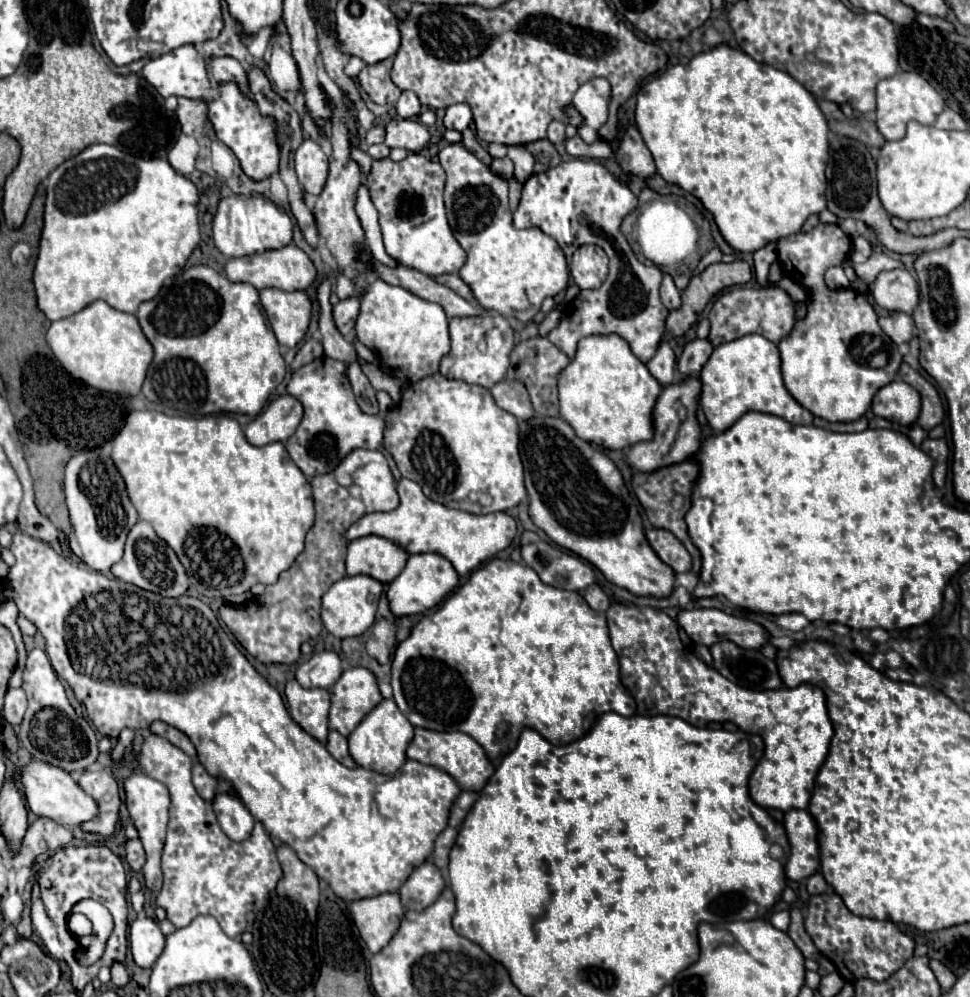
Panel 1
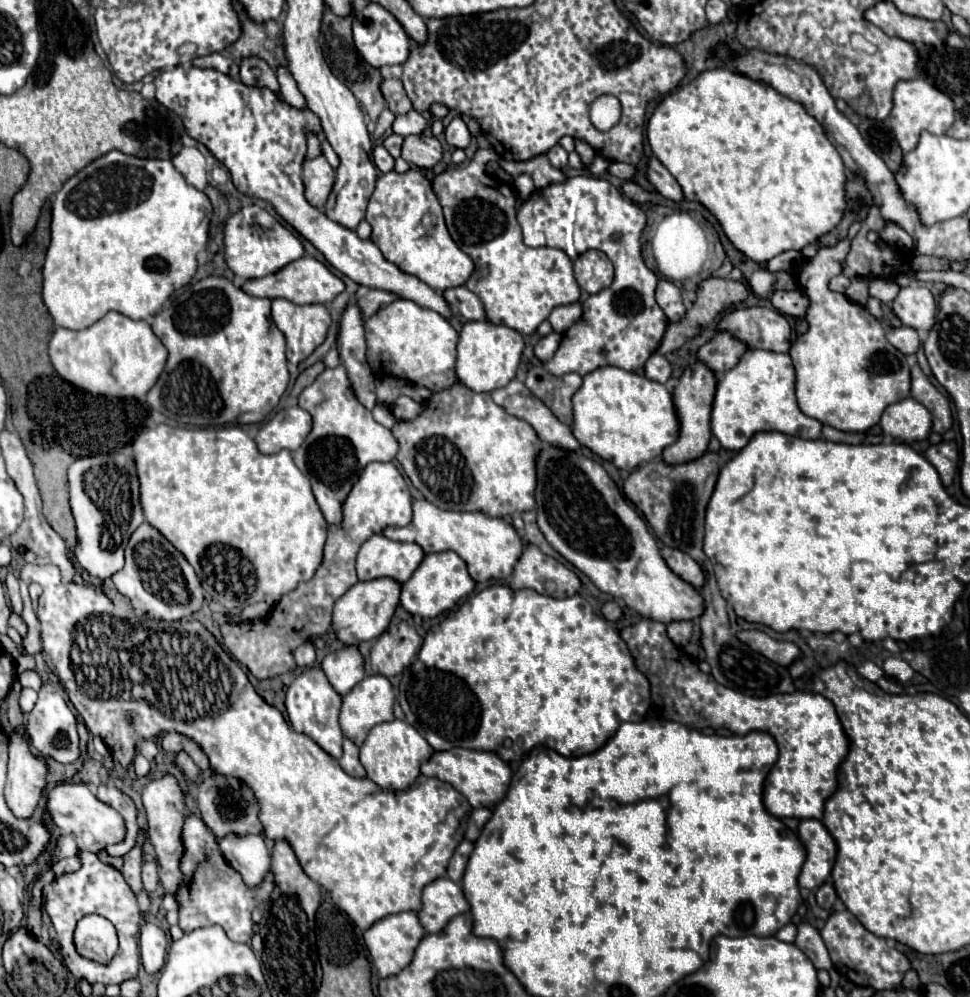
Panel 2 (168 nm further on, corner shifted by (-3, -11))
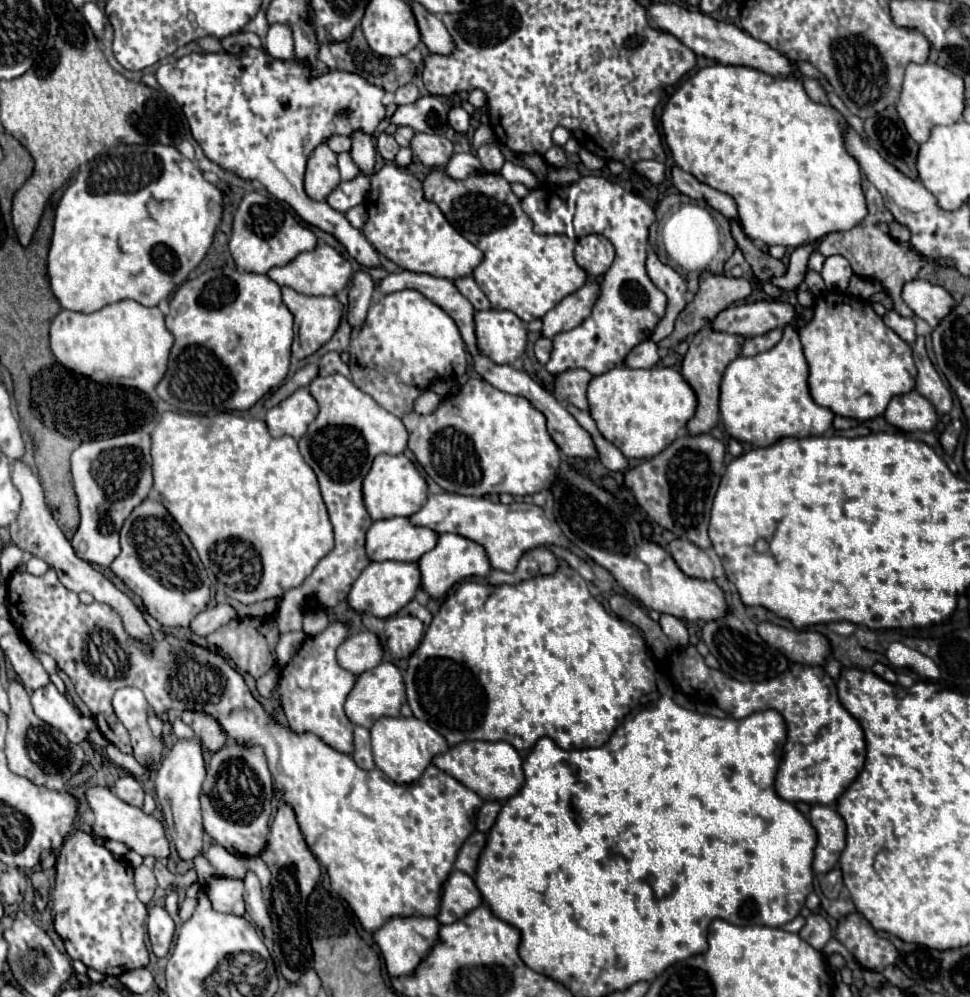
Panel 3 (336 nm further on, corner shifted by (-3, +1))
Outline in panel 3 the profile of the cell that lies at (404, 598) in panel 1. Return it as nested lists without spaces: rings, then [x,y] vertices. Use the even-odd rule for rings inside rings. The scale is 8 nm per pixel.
[[[454,533],[440,535],[436,547],[420,557],[418,567],[420,567],[420,575],[422,575],[422,581],[420,581],[422,589],[432,599],[442,599],[448,593],[448,589],[452,585],[456,585],[458,581],[462,581],[466,577],[486,577],[492,569],[482,545],[476,545],[474,541],[468,541],[466,537],[460,537]]]

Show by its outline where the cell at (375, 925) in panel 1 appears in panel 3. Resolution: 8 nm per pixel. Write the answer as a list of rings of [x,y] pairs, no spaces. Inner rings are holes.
[[[390,917],[378,931],[374,931],[374,941],[382,951],[382,957],[386,961],[386,969],[392,977],[412,973],[416,965],[420,963],[420,957],[432,949],[438,937],[440,923],[434,917]]]

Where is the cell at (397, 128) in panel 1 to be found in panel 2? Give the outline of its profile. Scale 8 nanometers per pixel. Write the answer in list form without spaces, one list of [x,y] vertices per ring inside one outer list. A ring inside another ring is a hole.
[[[430,131],[410,135],[404,139],[402,157],[420,169],[432,169],[442,159],[442,145]]]

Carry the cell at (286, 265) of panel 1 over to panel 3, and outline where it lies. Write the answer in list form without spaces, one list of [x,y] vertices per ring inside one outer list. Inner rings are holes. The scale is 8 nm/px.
[[[318,243],[316,249],[300,253],[296,259],[292,259],[290,263],[282,265],[282,267],[274,267],[266,273],[272,281],[276,281],[280,287],[292,287],[298,293],[304,295],[334,295],[336,291],[344,289],[346,283],[352,277],[352,267],[350,263],[330,245],[326,243]]]

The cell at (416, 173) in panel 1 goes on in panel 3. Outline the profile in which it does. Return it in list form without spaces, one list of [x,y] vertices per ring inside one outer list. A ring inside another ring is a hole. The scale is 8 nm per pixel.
[[[384,165],[374,173],[366,211],[368,221],[362,229],[364,235],[380,255],[402,269],[454,281],[456,277],[472,275],[476,265],[482,261],[480,249],[476,249],[476,245],[464,239],[446,221],[436,203],[424,197],[420,179],[398,165]]]

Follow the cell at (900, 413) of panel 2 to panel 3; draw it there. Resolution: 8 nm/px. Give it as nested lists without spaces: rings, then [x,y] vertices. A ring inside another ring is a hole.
[[[910,391],[892,397],[884,411],[884,419],[902,431],[932,431],[938,417],[928,399]]]

